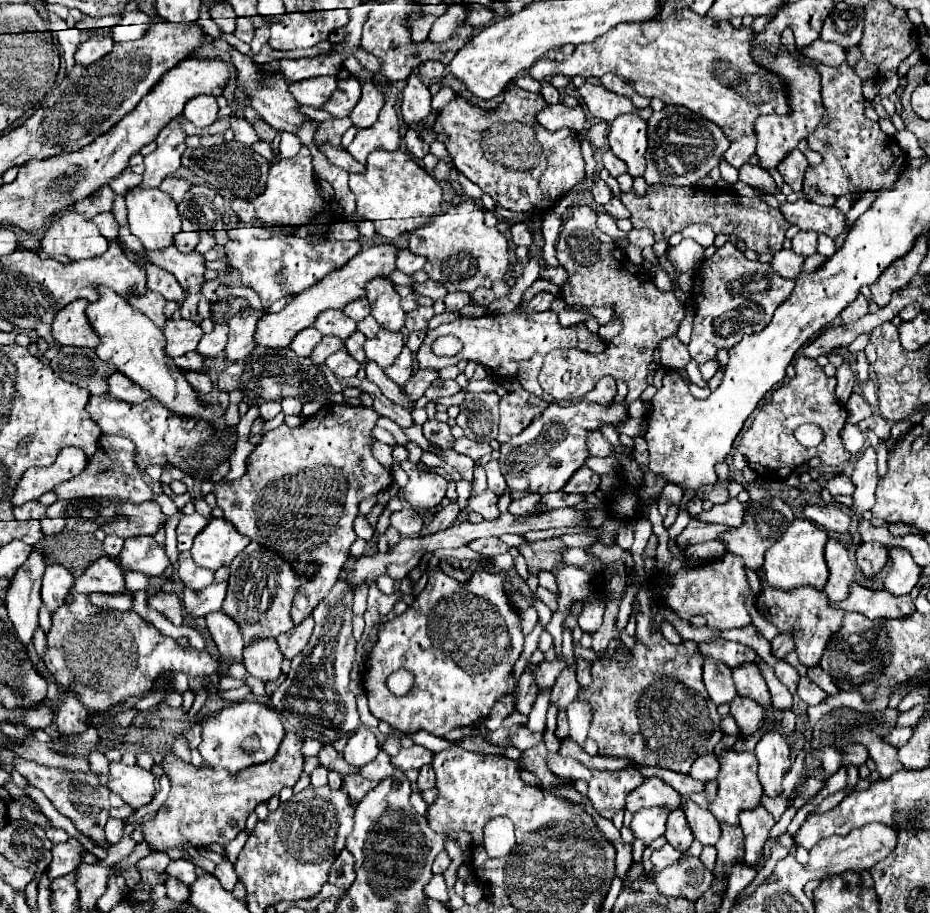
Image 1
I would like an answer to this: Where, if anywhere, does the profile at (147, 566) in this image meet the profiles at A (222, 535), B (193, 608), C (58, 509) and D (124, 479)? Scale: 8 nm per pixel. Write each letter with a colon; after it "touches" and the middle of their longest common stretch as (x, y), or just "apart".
A: apart
B: apart
C: touches (139, 535)
D: apart

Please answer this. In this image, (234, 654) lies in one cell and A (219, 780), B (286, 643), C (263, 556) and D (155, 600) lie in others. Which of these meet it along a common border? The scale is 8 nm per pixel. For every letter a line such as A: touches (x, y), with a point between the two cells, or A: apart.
A: apart
B: apart
C: touches (237, 625)
D: apart

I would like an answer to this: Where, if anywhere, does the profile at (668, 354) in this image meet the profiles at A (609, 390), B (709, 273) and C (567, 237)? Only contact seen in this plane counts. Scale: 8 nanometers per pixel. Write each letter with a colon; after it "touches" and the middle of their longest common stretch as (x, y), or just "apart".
A: apart
B: touches (689, 352)
C: touches (665, 337)

